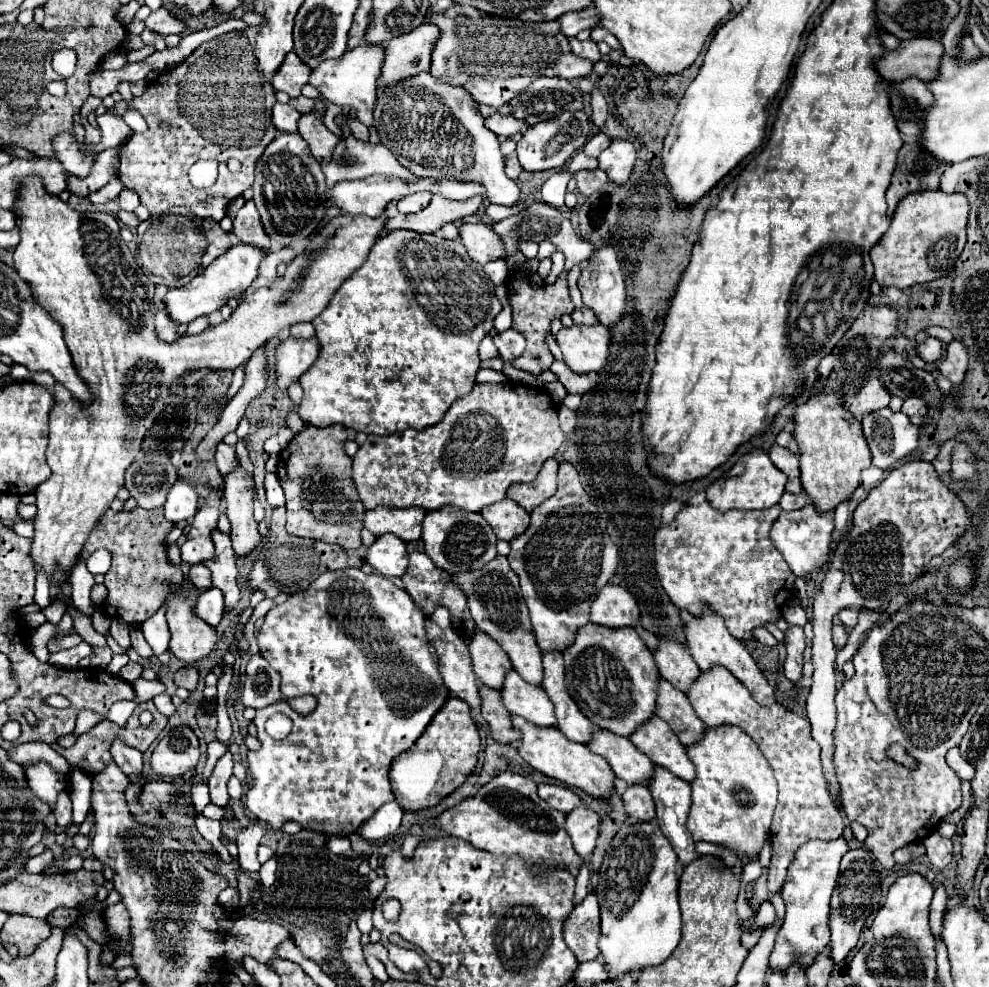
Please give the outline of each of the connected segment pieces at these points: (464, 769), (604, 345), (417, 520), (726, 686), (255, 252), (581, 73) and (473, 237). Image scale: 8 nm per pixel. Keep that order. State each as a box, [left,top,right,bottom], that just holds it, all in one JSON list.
[[390,697,480,811],[556,323,610,373],[364,507,424,541],[688,667,844,899],[164,243,266,323],[426,3,592,109],[460,223,504,265]]

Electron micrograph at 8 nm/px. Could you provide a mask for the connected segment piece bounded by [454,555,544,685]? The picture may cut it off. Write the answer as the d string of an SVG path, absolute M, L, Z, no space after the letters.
M498 555L494 561L490 561L484 569L480 571L468 571L460 573L454 577L454 583L466 593L468 597L468 607L472 613L472 619L476 621L476 627L482 633L488 633L510 657L514 671L528 683L540 685L540 679L544 677L544 671L540 671L540 647L536 643L530 617L528 617L528 607L524 603L524 597L518 587L518 577L510 569L508 559Z

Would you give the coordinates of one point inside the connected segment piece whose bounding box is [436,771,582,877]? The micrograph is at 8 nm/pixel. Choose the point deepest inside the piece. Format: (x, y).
(507, 817)

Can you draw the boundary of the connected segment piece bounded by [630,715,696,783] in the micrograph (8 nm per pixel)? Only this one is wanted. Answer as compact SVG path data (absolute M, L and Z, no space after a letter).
M658 715L648 719L636 733L630 735L630 741L652 759L654 765L668 769L676 777L692 783L696 777L694 763L686 755L686 747L676 739L674 731Z

